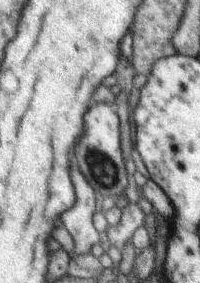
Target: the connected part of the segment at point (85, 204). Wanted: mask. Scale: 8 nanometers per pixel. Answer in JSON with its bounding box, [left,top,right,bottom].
[62,162,99,253]

